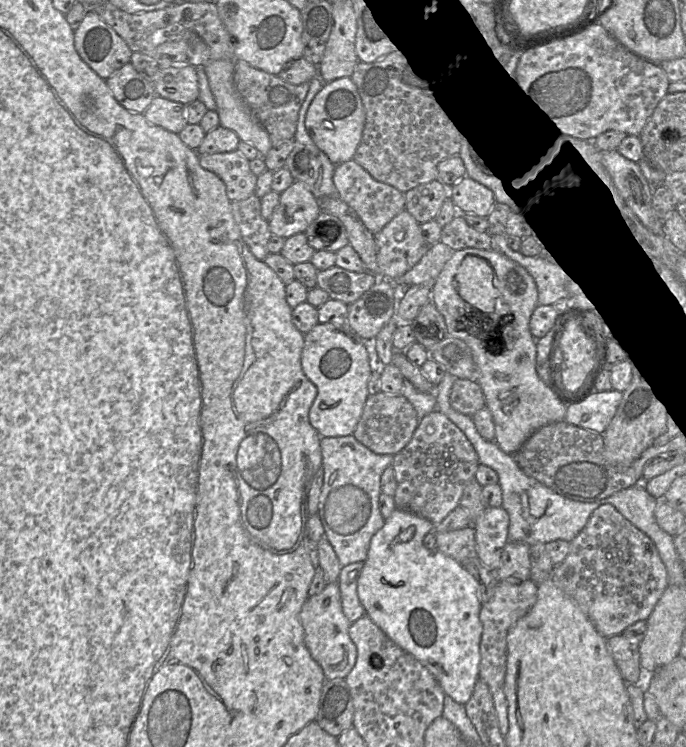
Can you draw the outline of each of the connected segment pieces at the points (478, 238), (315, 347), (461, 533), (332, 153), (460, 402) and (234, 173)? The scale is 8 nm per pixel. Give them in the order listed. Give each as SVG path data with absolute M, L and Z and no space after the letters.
M462 213L442 228L440 241L454 251L464 248L493 249L492 235L469 226Z
M317 323L304 334L301 355L303 372L317 387L317 396L309 410L309 421L321 437L352 435L369 396L368 381L374 363L369 356L371 341L354 333L348 323Z
M472 525L452 531L436 531L437 549L462 562L477 557L475 530Z
M350 77L325 83L314 97L306 114L306 130L314 144L334 164L351 160L360 144L365 124L365 111L355 84Z
M463 378L454 381L450 404L456 411L471 417L486 407L483 391L478 382Z
M237 150L199 155L201 167L215 173L225 183L231 202L255 194L257 176L251 171L249 161Z

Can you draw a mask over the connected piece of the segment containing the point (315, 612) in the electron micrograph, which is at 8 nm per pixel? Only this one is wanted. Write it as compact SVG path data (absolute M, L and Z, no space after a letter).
M338 582L326 584L317 595L309 596L302 606L301 623L305 644L314 660L323 669L326 680L346 678L357 660L357 647L349 636L351 622L345 616Z

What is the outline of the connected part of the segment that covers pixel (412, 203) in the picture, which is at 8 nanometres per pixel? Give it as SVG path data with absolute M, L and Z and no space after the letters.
M438 180L420 184L405 193L405 210L413 216L419 224L433 220L443 202L449 198L449 188L450 187L446 187Z

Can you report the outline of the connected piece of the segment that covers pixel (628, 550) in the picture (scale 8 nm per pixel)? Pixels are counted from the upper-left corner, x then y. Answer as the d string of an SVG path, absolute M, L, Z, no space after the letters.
M602 505L592 513L582 531L572 541L570 541L569 552L566 558L561 564L554 566L552 570L552 580L556 587L562 590L574 603L576 603L576 605L592 621L597 631L605 638L622 634L628 626L638 621L646 621L668 586L667 570L653 541L645 533L640 531L626 518L624 518L611 505Z

